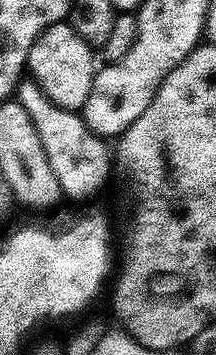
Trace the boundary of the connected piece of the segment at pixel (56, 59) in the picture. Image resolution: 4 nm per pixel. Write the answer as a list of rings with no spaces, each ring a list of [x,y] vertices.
[[[70,22],[46,27],[29,49],[26,70],[30,78],[47,94],[47,99],[70,111],[79,111],[89,97],[97,70],[96,52],[72,29]]]

